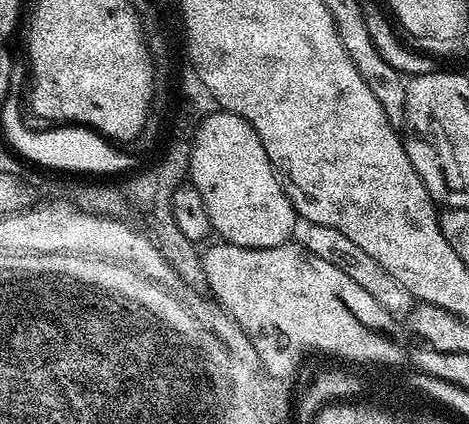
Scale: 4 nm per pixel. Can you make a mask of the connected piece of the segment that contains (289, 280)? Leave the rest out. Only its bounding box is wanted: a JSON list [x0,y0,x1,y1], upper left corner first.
[200,241,394,381]

